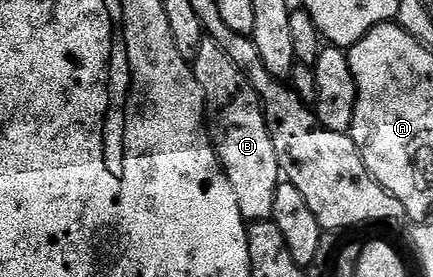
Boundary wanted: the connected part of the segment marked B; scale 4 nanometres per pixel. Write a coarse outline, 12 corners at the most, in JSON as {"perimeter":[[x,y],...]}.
{"perimeter":[[217,41],[194,62],[238,211],[269,220],[282,174],[260,96]]}

